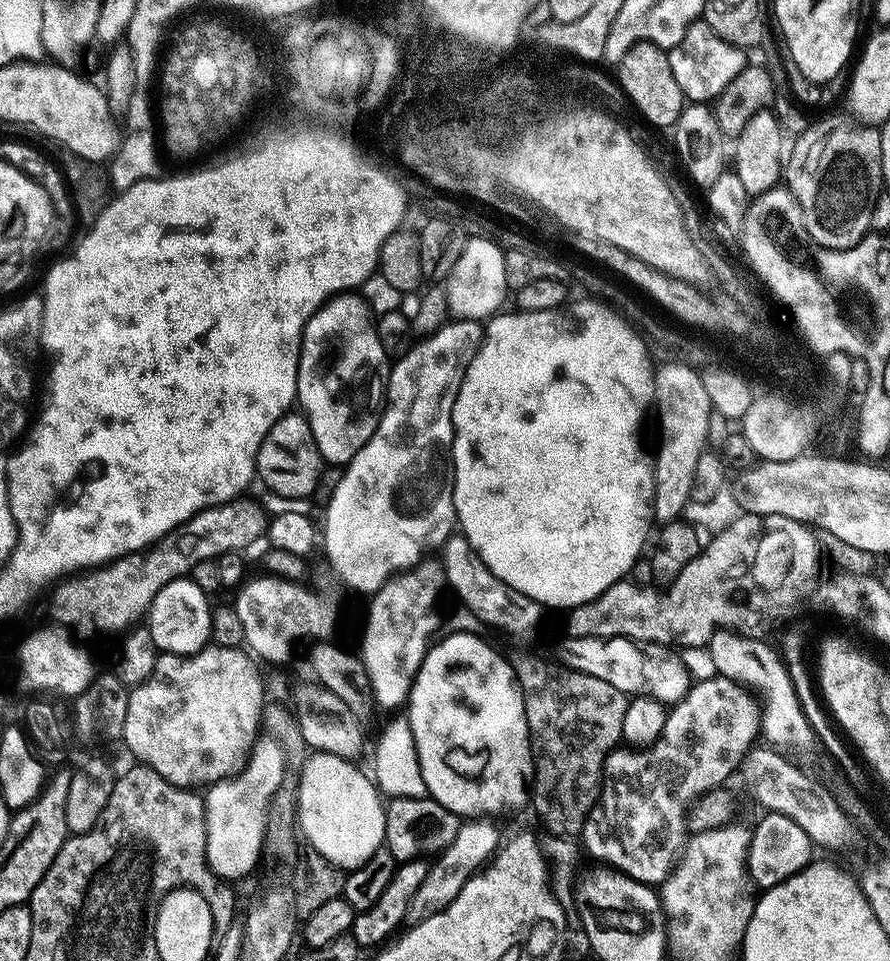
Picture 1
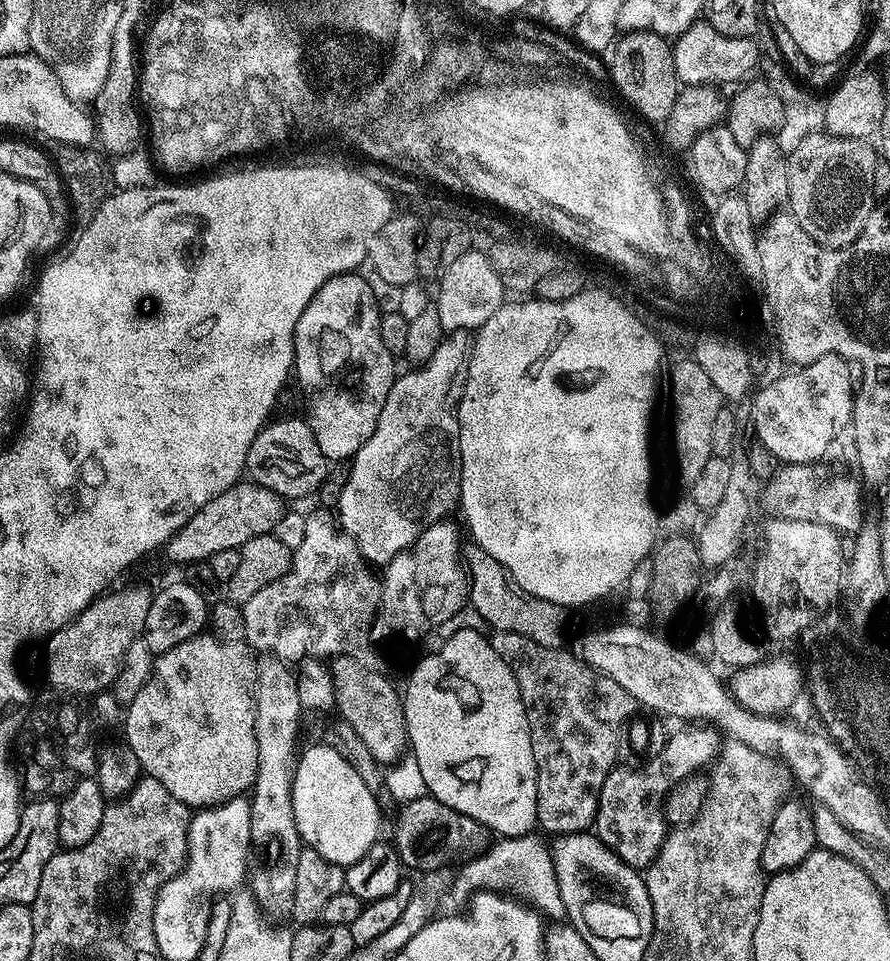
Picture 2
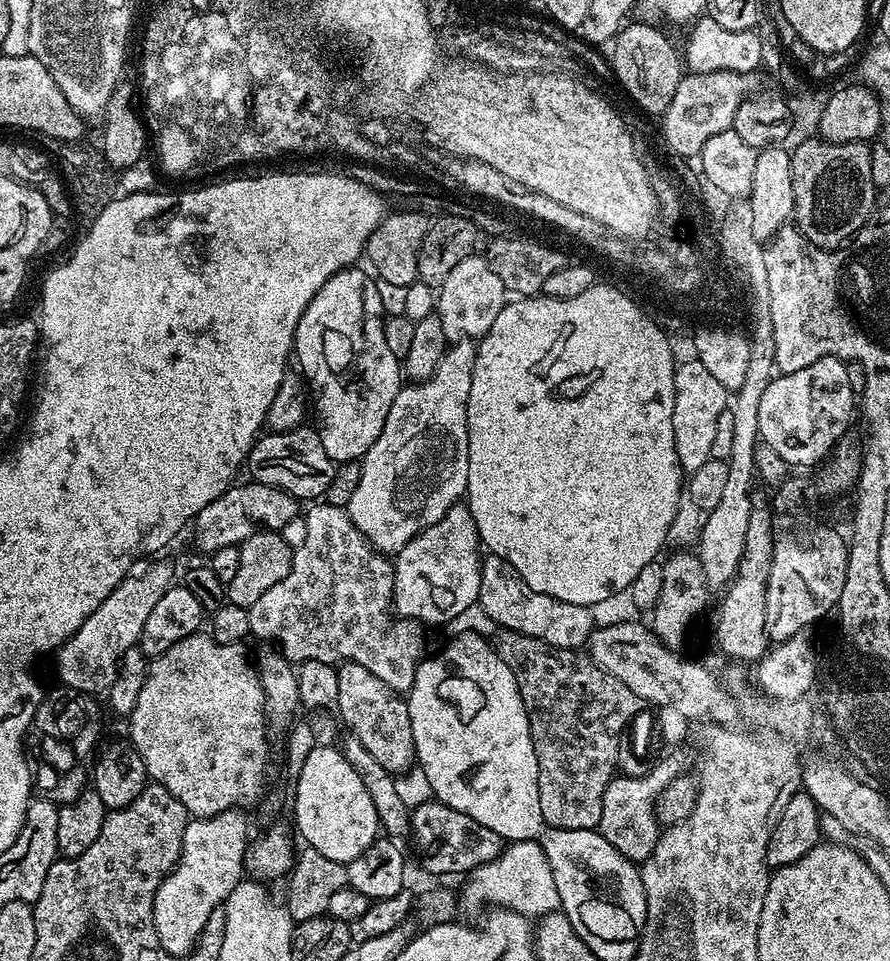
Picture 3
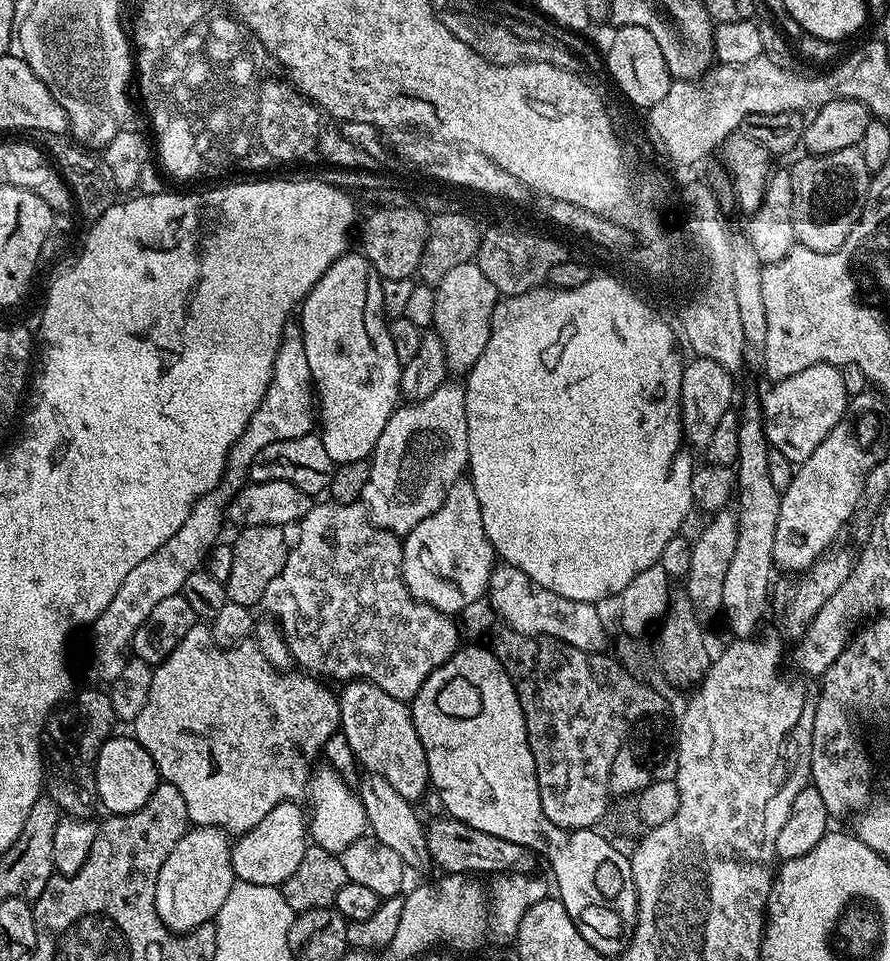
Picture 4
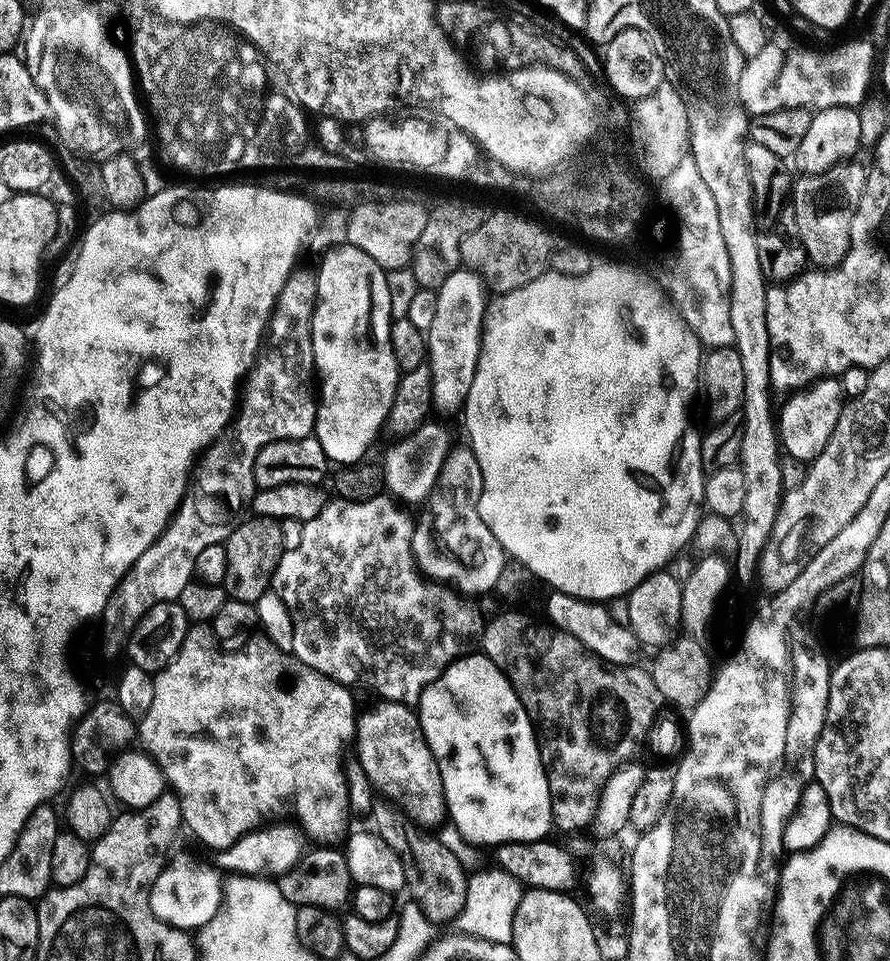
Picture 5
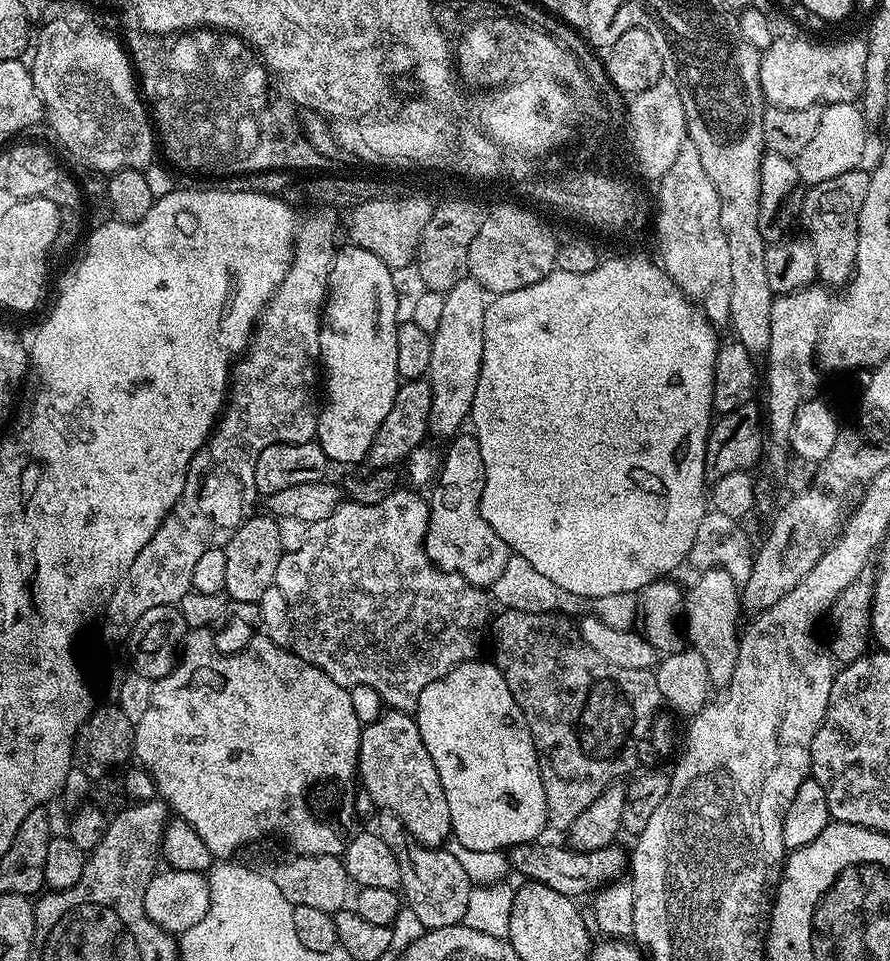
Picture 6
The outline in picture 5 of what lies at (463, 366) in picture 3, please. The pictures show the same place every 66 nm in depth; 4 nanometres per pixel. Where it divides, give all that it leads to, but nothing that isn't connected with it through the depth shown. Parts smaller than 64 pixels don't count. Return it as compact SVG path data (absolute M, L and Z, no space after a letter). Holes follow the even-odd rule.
M424 422L413 427L411 429L413 432L409 436L404 436L397 444L389 446L388 453L385 454L384 460L382 459L385 489L389 493L392 491L391 495L397 501L405 500L408 504L423 505L432 495L443 464L453 450L454 441L452 441L451 434L448 433L447 426L430 423Z

